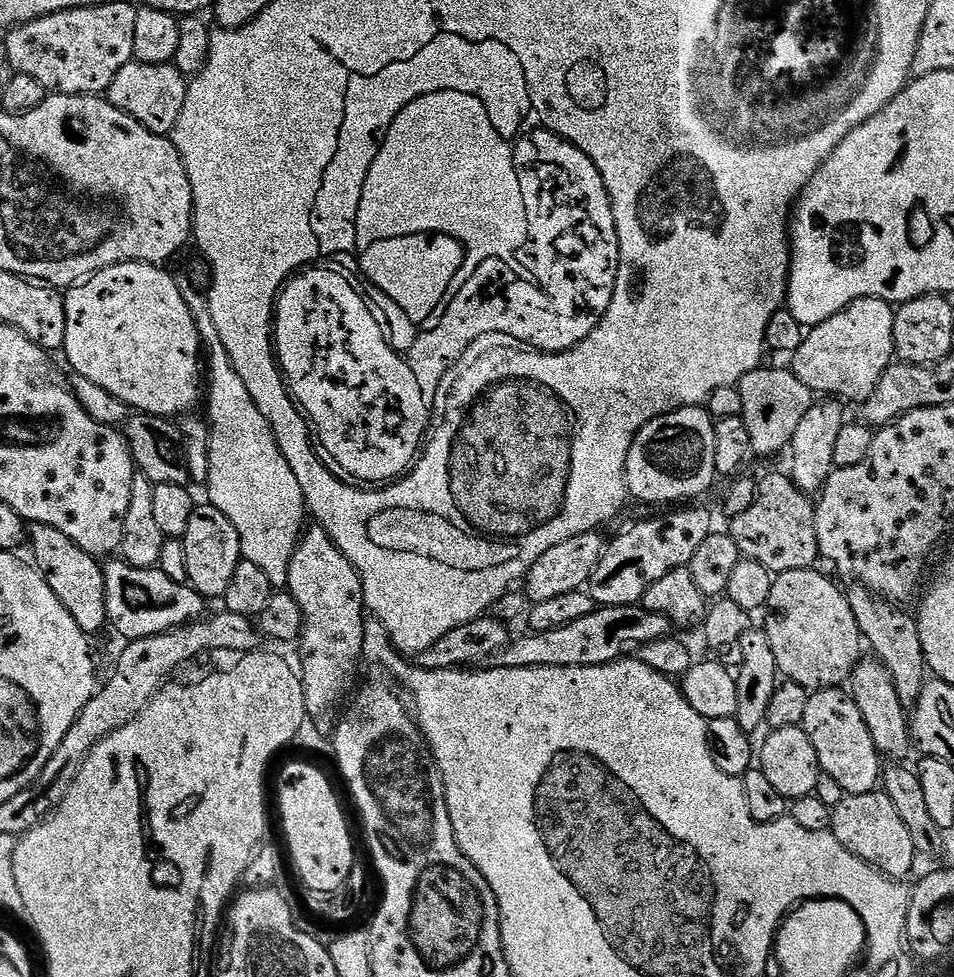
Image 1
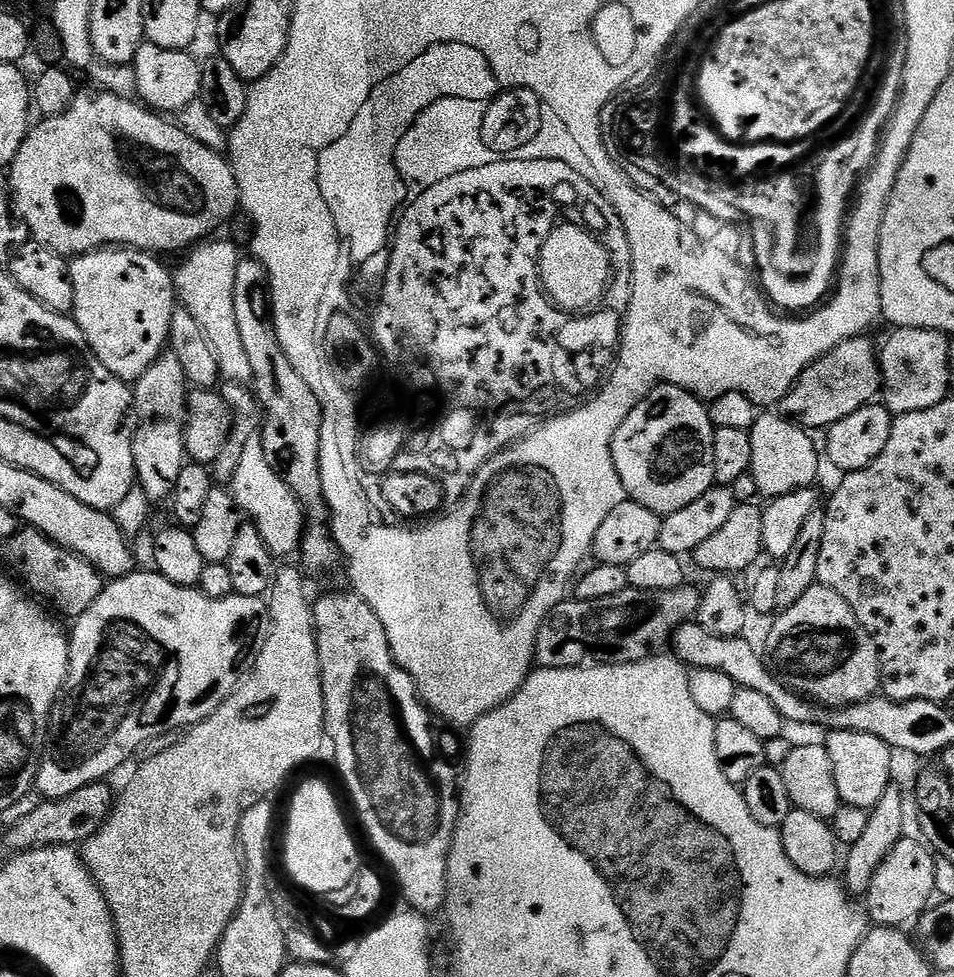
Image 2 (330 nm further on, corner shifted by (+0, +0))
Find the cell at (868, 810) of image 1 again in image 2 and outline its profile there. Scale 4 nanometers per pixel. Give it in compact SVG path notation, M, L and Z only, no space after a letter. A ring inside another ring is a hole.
M905 838L898 841L886 854L882 866L878 866L866 893L866 915L873 925L882 928L904 928L919 920L933 903L936 896L936 856L928 844L916 840Z

